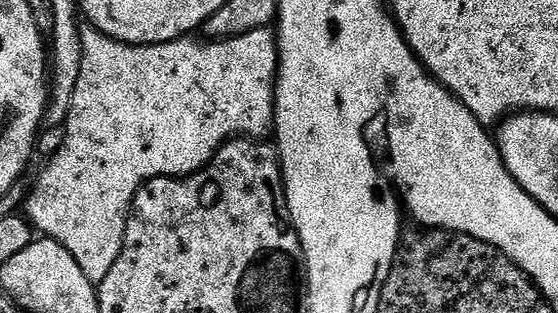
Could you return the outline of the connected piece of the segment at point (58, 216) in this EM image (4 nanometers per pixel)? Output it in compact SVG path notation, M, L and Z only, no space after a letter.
M91 25L81 26L80 35L81 71L78 73L78 81L74 87L67 122L62 127L64 140L61 141L60 148L53 153L48 168L41 173L40 180L33 185L32 192L28 195L26 218L41 236L53 239L54 242L64 246L70 253L70 257L74 257L74 261L78 261L82 273L86 273L88 280L98 285L104 280L106 273L110 273L110 269L114 269L114 261L118 261L118 253L122 253L128 212L132 209L132 199L138 193L141 185L149 183L151 179L160 179L163 175L183 177L202 170L212 162L216 150L233 137L251 137L263 140L273 134L276 121L274 88L278 74L278 39L272 27L254 29L254 33L242 33L236 37L214 39L211 42L199 43L196 37L185 37L169 43L155 43L155 45L145 47L135 47L132 43L119 43L117 39L102 34L97 27Z

